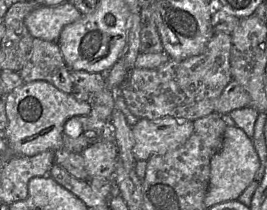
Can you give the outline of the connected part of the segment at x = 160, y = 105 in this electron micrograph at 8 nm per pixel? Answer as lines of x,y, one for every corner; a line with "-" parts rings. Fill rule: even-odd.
231,34
213,35
205,50
183,60
170,59
154,69
132,68
120,85
120,94
129,111
140,119
163,117
185,118
191,121
214,112
215,104
232,80
230,54

